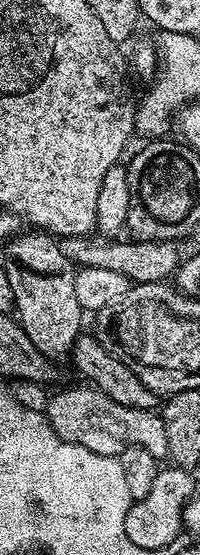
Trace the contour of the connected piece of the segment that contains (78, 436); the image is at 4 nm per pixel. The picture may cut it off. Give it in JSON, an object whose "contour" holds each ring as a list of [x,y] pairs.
{"contour":[[[81,384],[77,390],[63,390],[60,394],[52,393],[47,399],[45,411],[49,424],[61,440],[89,448],[101,456],[114,458],[125,452],[130,446],[145,448],[153,457],[160,460],[170,455],[169,436],[165,436],[165,424],[155,410],[134,410],[125,404],[117,404],[90,385]]]}

